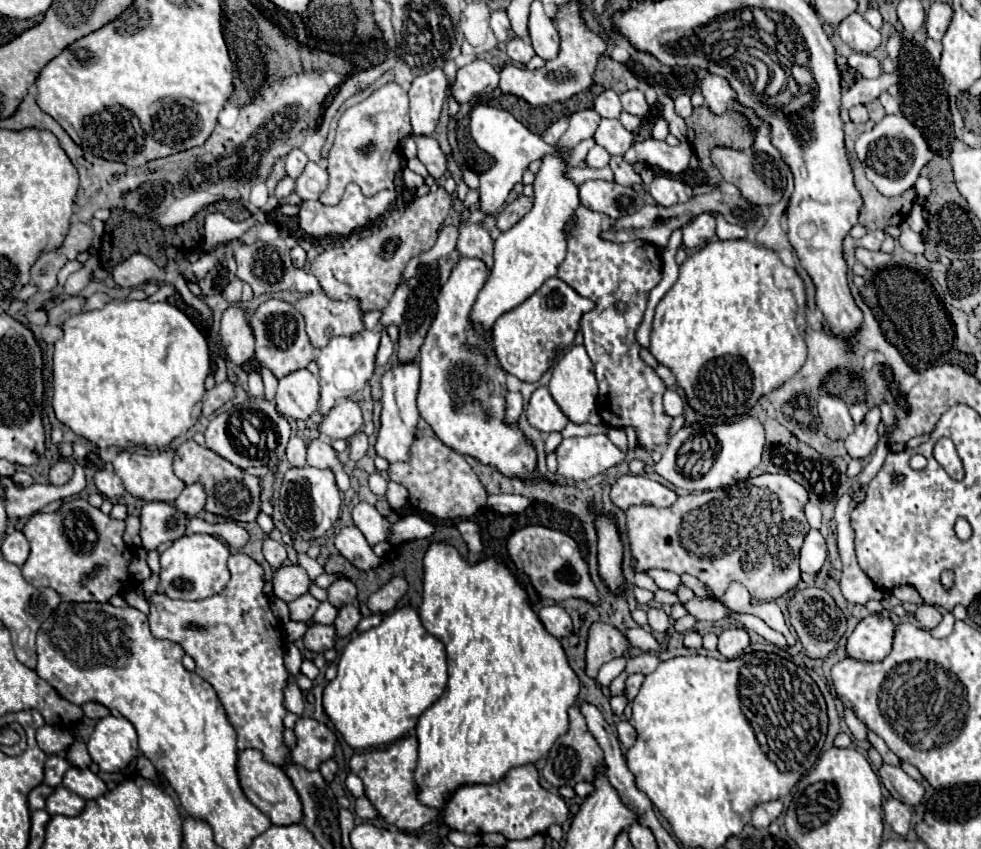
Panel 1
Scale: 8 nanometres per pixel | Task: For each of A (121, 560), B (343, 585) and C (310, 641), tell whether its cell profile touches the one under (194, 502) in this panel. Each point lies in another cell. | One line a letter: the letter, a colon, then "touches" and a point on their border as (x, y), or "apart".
A: apart
B: apart
C: apart

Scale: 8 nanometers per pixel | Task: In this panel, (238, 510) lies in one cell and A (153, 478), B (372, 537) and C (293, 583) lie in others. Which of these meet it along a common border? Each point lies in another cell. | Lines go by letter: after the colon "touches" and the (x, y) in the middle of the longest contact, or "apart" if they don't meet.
A: touches (174, 470)
B: apart
C: apart

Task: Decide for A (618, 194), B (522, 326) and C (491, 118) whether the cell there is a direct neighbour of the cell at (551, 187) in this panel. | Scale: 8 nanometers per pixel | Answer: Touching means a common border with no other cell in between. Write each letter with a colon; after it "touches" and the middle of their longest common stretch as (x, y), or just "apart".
A: touches (578, 196)
B: touches (517, 306)
C: touches (557, 156)

